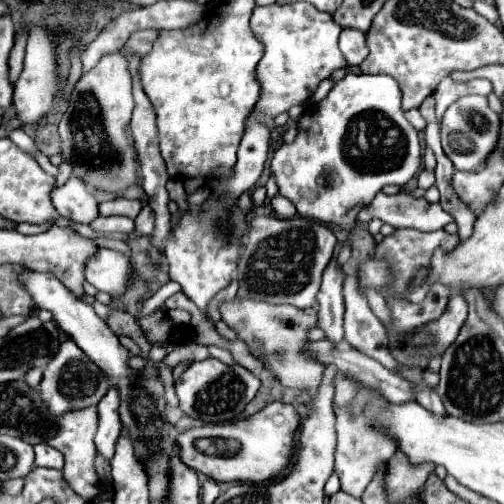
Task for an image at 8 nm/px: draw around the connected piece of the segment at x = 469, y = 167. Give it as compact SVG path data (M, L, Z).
M464 96L446 110L440 134L442 134L442 148L446 156L452 160L454 168L472 172L484 166L488 154L496 150L496 142L500 138L500 116L494 110L490 110L488 100L484 96Z

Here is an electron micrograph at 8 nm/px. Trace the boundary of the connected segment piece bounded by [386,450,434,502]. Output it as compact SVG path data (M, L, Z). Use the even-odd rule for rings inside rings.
M396 450L394 458L388 460L386 474L386 490L390 500L408 500L408 496L416 494L420 484L426 482L428 474L434 470L432 462L412 466L408 464L408 456L402 450Z

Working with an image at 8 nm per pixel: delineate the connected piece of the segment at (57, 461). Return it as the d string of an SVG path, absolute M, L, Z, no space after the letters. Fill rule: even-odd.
M36 444L34 446L36 452L36 466L44 466L44 468L56 468L60 470L64 464L64 458L58 450L54 450L52 446L44 446L44 444Z

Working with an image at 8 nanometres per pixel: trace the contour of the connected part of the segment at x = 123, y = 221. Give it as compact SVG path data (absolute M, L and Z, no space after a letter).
M98 216L90 226L96 232L134 232L134 220L126 216Z

